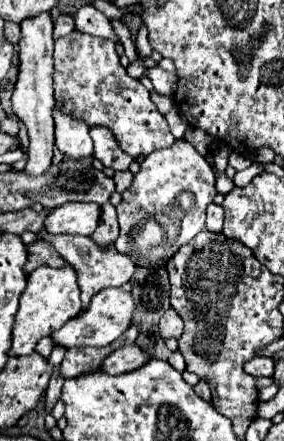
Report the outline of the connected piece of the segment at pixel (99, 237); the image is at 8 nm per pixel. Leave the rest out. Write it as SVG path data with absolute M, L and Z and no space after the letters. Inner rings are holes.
M111 202L103 204L103 216L99 220L97 230L91 234L91 240L95 240L95 244L99 246L109 246L117 240L119 236L119 224L117 224L117 214L115 214L115 206Z

